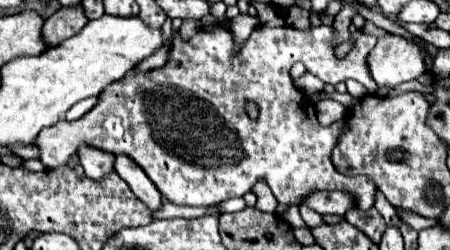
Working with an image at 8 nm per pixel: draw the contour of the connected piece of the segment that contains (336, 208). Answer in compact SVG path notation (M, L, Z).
M315 192L303 204L319 214L345 216L347 210L355 206L355 196L349 192Z

